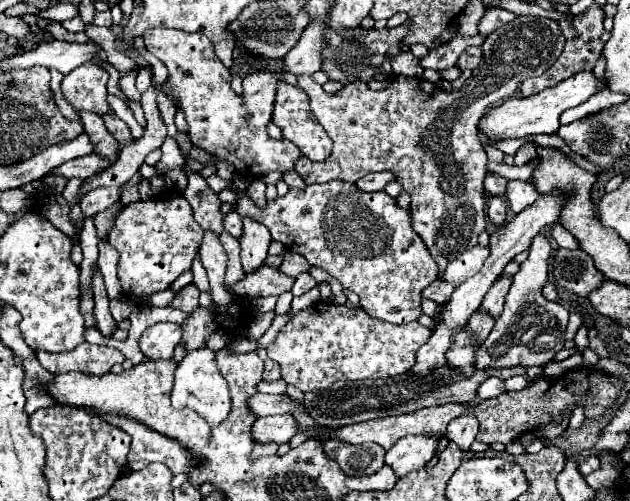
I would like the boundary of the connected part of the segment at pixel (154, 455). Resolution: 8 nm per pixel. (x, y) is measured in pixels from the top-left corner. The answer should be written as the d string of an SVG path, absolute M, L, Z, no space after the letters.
M106 418L106 420L132 436L128 462L134 462L134 460L164 462L166 466L172 468L172 474L180 474L188 468L188 454L184 454L184 448L180 446L180 442L172 442L170 438L164 438L154 430L140 426L140 422L112 422L112 418Z

